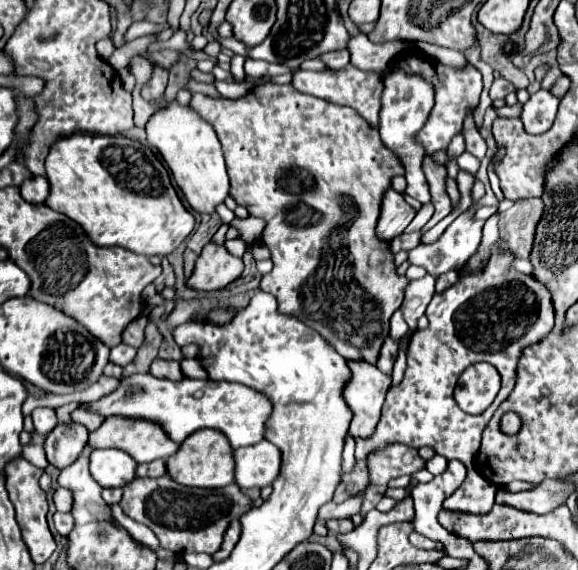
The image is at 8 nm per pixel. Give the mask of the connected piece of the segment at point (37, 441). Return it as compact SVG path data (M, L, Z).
M34 431L34 433L32 433L32 441L22 447L22 455L24 455L26 459L30 459L36 467L46 469L46 467L48 467L48 461L46 461L46 453L44 453L42 445L44 445L44 435L40 435L40 433Z

